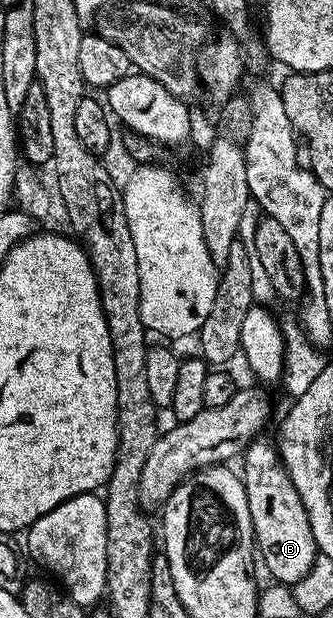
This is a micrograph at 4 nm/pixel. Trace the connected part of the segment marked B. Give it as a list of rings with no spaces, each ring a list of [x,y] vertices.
[[[259,444],[248,445],[241,457],[241,476],[245,495],[249,499],[255,547],[258,556],[263,556],[264,567],[275,576],[272,578],[292,587],[305,578],[314,565],[317,550],[313,527],[301,503],[301,495],[297,495],[297,487],[293,487],[293,479],[289,479],[287,468],[283,466],[283,460],[279,457],[278,448],[274,444]]]

